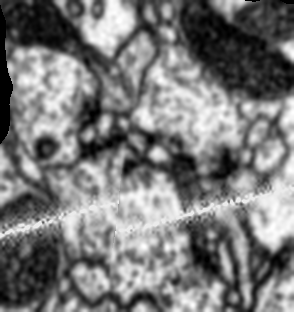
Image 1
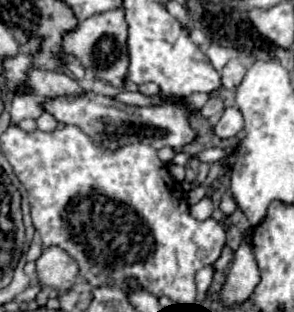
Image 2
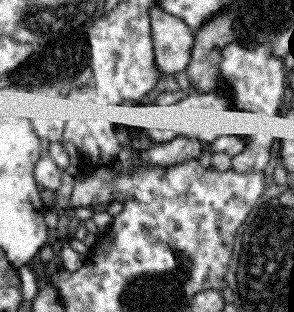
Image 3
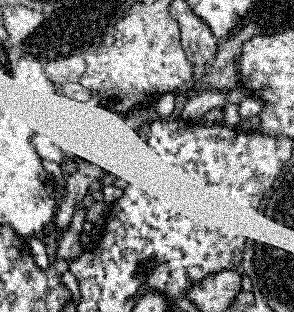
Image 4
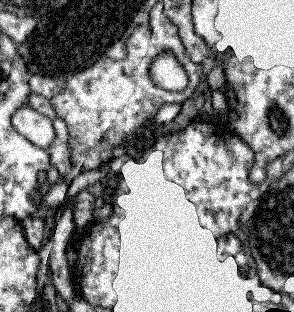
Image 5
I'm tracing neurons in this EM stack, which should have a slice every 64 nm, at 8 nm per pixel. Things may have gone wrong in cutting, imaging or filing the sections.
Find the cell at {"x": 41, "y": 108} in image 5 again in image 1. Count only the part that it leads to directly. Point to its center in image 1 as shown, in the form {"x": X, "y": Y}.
{"x": 258, "y": 130}

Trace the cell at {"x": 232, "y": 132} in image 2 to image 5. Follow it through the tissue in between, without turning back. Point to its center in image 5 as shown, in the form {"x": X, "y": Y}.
{"x": 39, "y": 130}

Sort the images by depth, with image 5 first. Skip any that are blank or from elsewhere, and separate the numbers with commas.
5, 1, 4, 3, 2

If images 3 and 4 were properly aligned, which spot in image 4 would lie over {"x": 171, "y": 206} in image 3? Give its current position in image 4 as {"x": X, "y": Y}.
{"x": 199, "y": 170}

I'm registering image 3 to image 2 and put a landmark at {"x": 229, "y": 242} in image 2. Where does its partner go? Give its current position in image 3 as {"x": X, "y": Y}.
{"x": 42, "y": 289}

